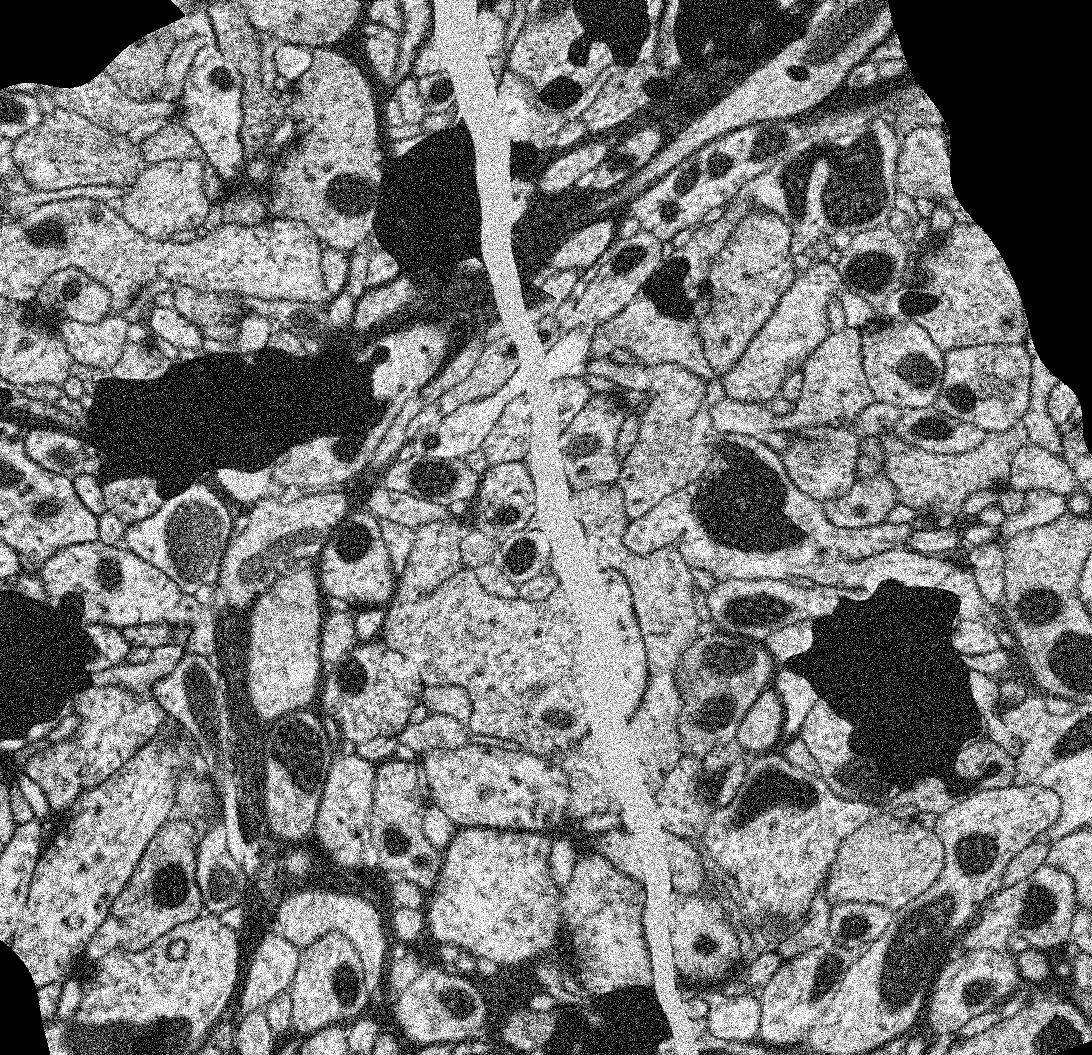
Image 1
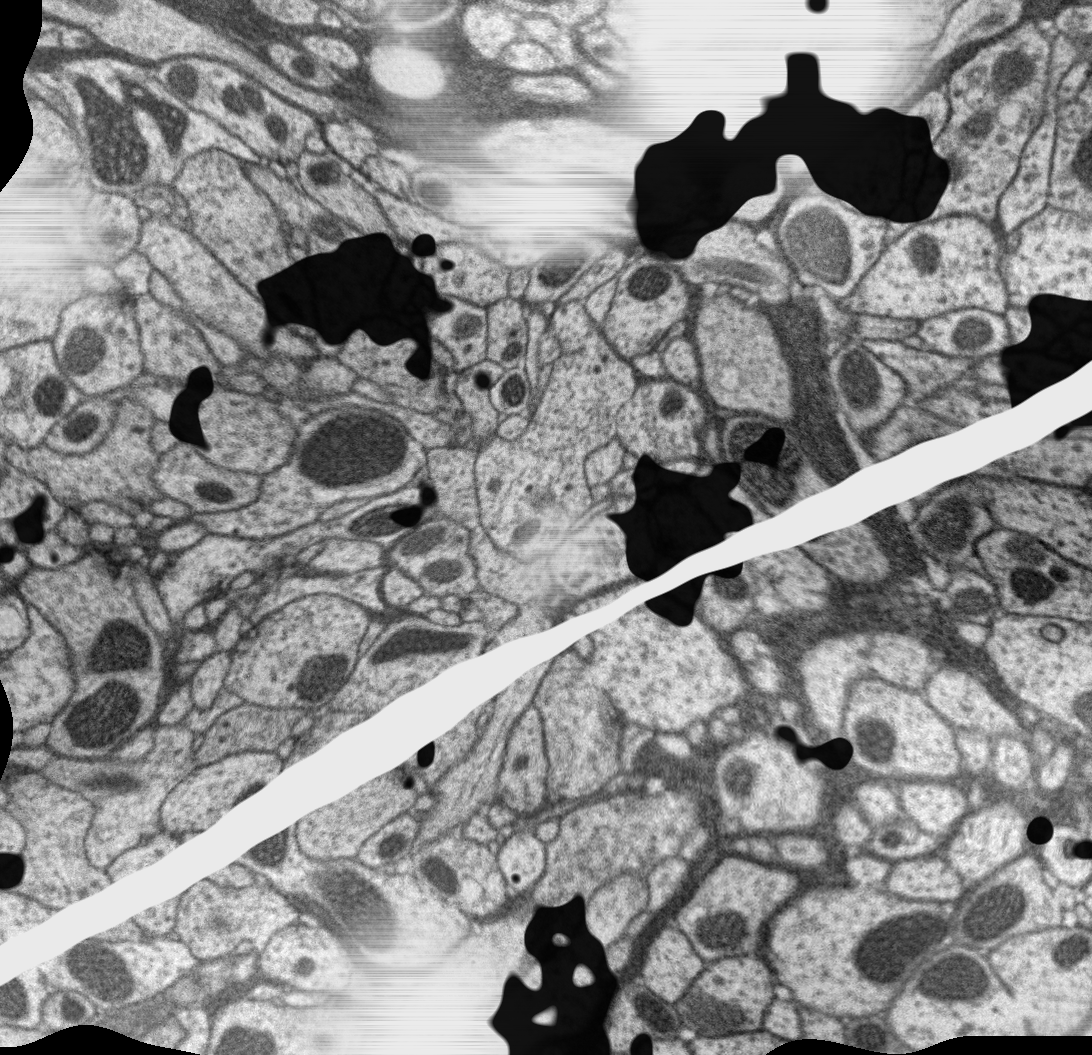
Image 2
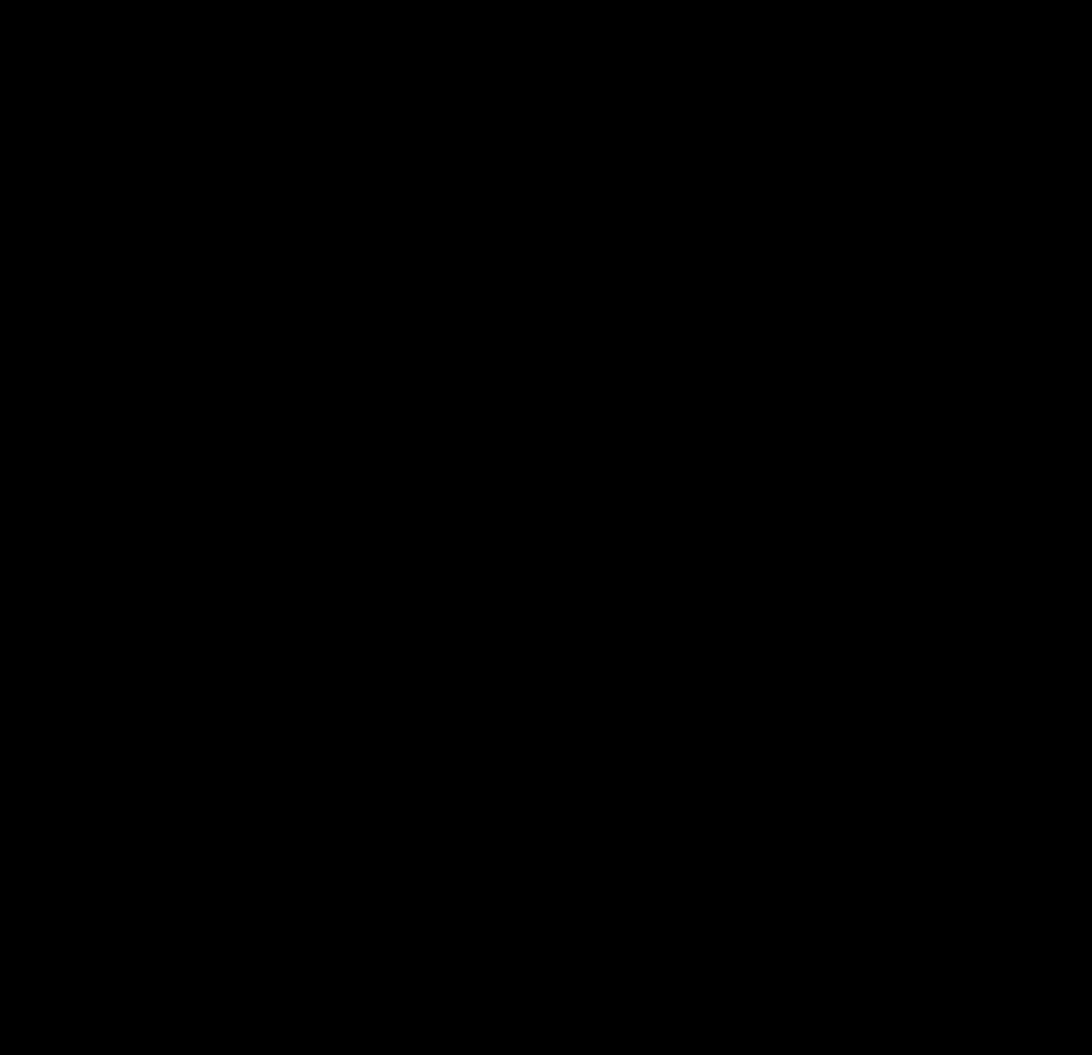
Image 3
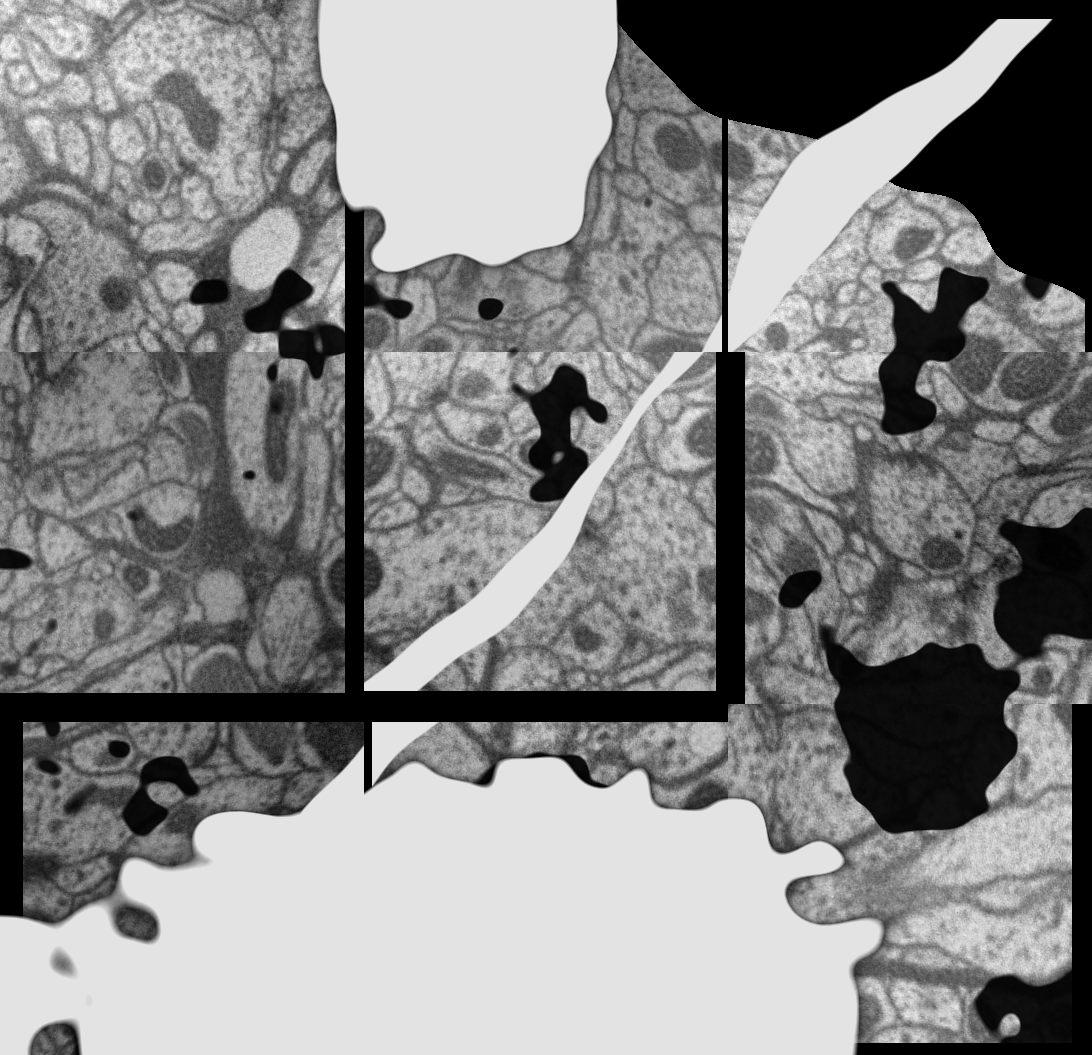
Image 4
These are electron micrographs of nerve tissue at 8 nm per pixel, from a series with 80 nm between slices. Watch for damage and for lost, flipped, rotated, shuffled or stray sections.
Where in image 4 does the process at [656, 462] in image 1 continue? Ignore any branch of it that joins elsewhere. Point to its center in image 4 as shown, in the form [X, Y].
[543, 329]

